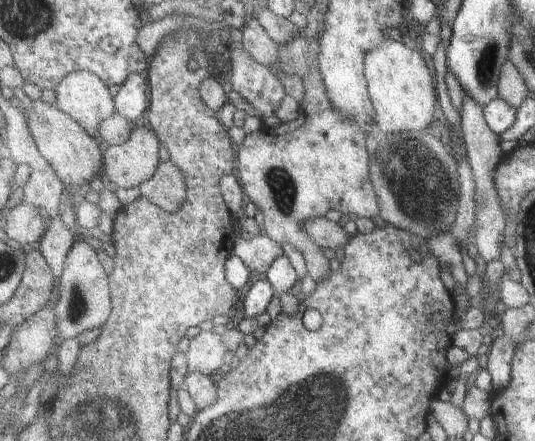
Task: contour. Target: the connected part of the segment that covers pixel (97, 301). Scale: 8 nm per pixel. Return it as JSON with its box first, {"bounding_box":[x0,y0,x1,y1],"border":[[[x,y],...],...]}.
{"bounding_box":[53,241,113,339],"border":[[[85,241],[74,244],[65,260],[63,275],[58,280],[59,300],[53,306],[62,339],[73,339],[94,328],[103,328],[113,313],[109,274],[100,262],[97,250]]]}

